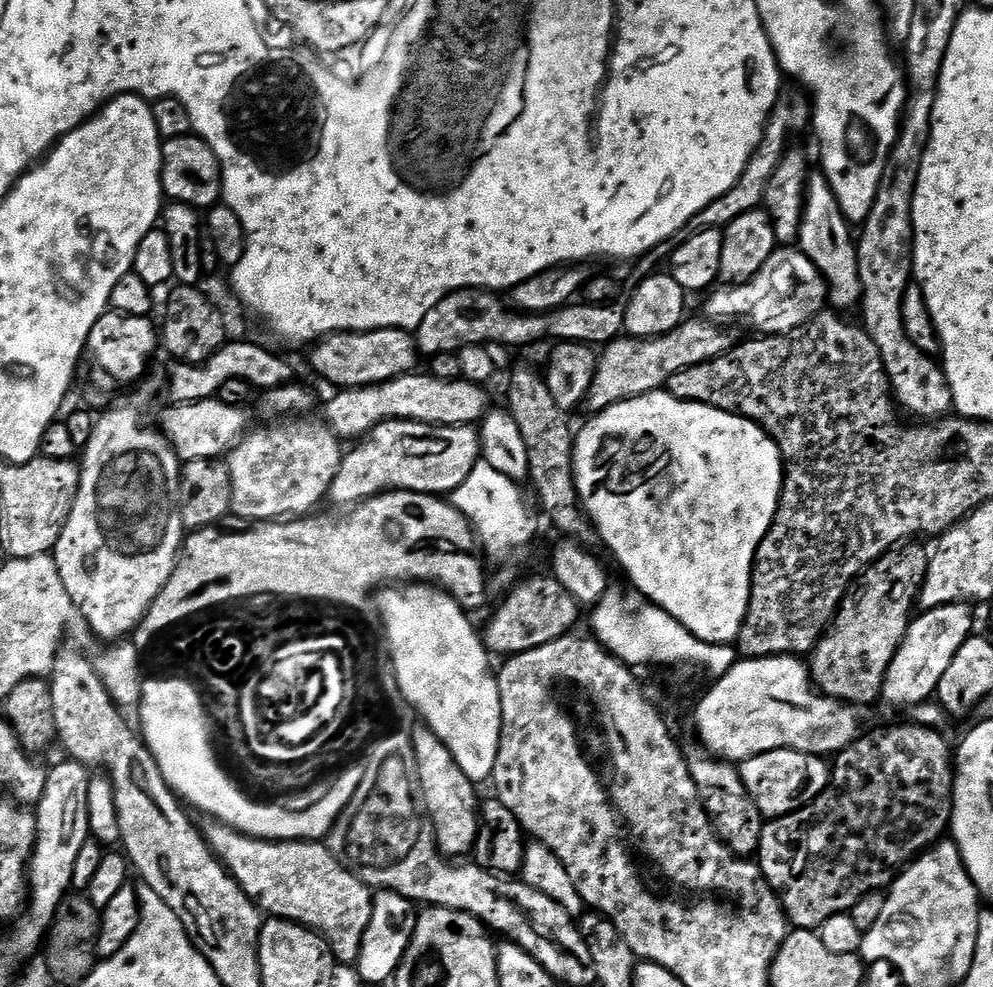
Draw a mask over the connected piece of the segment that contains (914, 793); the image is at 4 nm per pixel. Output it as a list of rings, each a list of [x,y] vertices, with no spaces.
[[[915,722],[896,724],[893,728],[884,728],[881,732],[861,735],[846,750],[842,750],[835,757],[830,768],[828,788],[818,798],[814,798],[804,808],[792,812],[788,816],[778,816],[769,819],[762,830],[758,863],[766,882],[780,897],[780,904],[784,907],[784,915],[788,923],[796,930],[818,930],[826,918],[834,918],[843,912],[851,913],[853,906],[865,896],[867,892],[878,892],[887,889],[897,875],[904,871],[917,856],[924,855],[934,844],[945,839],[952,822],[952,782],[954,779],[954,752],[946,741],[940,737],[941,733],[935,728],[924,728]]]

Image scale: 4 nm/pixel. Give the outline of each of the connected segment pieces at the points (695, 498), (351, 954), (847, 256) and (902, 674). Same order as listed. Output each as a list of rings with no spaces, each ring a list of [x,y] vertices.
[[[667,390],[642,394],[638,398],[630,398],[610,406],[606,410],[595,413],[584,424],[584,429],[577,431],[572,446],[572,469],[576,479],[576,489],[580,502],[588,519],[596,527],[596,535],[606,547],[612,551],[612,556],[624,567],[626,575],[632,579],[632,584],[641,592],[649,604],[656,604],[666,614],[678,618],[686,630],[690,630],[702,642],[707,644],[735,645],[740,639],[740,631],[748,621],[748,607],[752,593],[752,567],[756,561],[756,551],[766,538],[770,526],[776,517],[780,491],[784,485],[784,460],[780,457],[778,446],[759,428],[753,420],[738,416],[734,412],[718,410],[709,404],[698,404],[694,400],[679,400],[670,395]]]
[[[208,822],[208,825],[203,825],[202,835],[217,860],[240,883],[240,888],[254,901],[261,913],[272,918],[292,920],[296,924],[312,929],[328,943],[332,955],[341,965],[355,965],[360,956],[360,946],[366,926],[370,924],[370,914],[374,910],[373,889],[371,887],[368,889],[327,848],[327,843],[314,840],[255,840],[252,836],[247,836],[244,832],[235,832],[230,825],[219,822]]]
[[[822,174],[809,175],[804,190],[804,217],[800,223],[798,248],[806,254],[809,264],[815,266],[823,283],[828,285],[828,304],[836,310],[855,309],[860,302],[858,254],[853,247],[854,232],[851,230],[853,231],[850,222],[842,214],[840,203],[828,179]]]
[[[960,601],[923,611],[911,621],[884,679],[883,703],[914,708],[927,703],[935,695],[938,682],[953,662],[954,654],[973,635],[975,628],[971,608],[969,603]]]

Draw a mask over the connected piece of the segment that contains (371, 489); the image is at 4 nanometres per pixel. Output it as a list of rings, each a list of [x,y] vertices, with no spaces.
[[[384,420],[356,446],[353,452],[345,451],[341,455],[338,474],[334,474],[334,482],[328,491],[327,499],[333,500],[336,504],[355,506],[363,500],[369,500],[371,496],[393,490],[424,492],[428,496],[443,497],[462,486],[462,482],[470,478],[470,470],[474,470],[474,466],[482,460],[480,434],[471,424],[459,424],[451,428],[445,424],[423,424],[413,420]]]

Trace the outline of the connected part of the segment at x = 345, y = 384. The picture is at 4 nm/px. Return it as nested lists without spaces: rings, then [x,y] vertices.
[[[383,328],[382,330],[370,330],[369,332],[333,332],[332,335],[317,340],[311,345],[312,368],[324,380],[333,384],[333,389],[368,388],[371,384],[384,384],[399,376],[407,376],[415,373],[416,360],[418,361],[418,349],[416,337],[411,331],[402,328]]]

